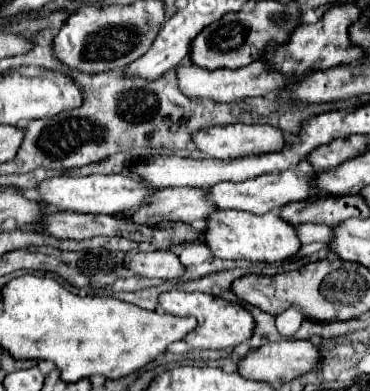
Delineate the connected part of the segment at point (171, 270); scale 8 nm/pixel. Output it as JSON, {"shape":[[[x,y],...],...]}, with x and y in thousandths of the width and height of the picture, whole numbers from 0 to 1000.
{"shape":[[[462,642],[359,647],[343,657],[343,688],[365,703],[424,714],[484,714],[500,693],[484,657],[468,652]]]}

